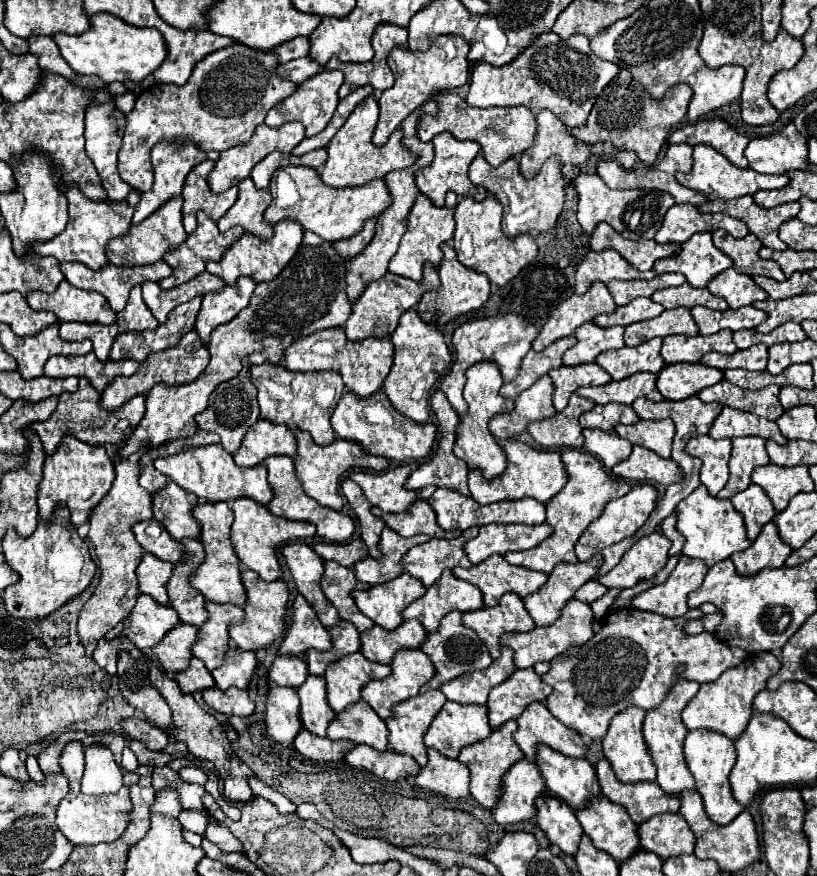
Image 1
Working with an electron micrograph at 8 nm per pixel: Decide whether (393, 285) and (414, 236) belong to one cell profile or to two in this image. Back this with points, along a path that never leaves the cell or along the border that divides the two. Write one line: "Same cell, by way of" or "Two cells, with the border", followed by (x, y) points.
Two cells, with the border (388, 271), (397, 276), (404, 276), (415, 280), (415, 282), (420, 282), (426, 263), (431, 263), (437, 268)

